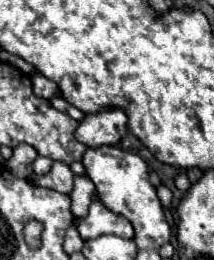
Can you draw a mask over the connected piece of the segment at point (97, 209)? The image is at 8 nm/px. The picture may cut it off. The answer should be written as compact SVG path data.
M99 198L91 200L89 214L75 222L75 228L83 240L93 240L103 234L115 234L121 238L135 238L133 224L123 216L103 206Z

